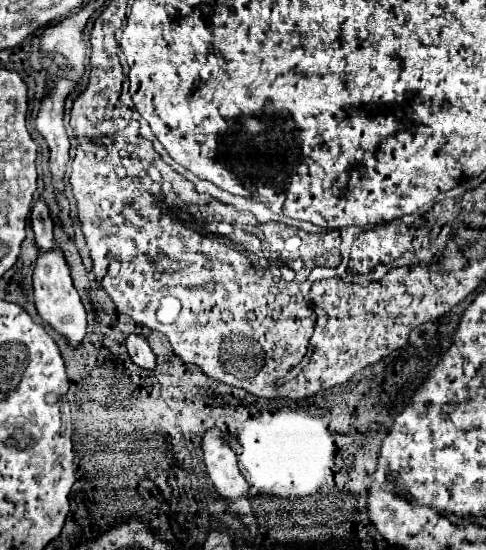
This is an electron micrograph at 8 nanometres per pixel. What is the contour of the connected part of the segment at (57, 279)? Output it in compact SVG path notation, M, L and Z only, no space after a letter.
M58 246L38 254L34 268L34 304L38 308L38 314L42 316L42 322L54 326L56 332L64 334L70 346L78 346L82 342L82 338L86 336L86 310L72 284L64 252Z

